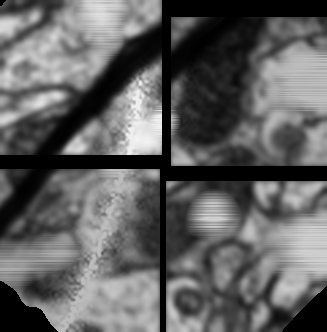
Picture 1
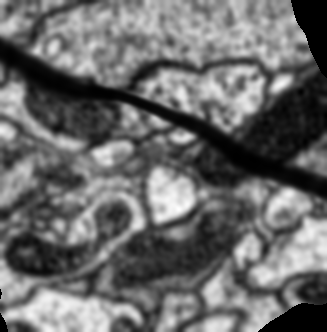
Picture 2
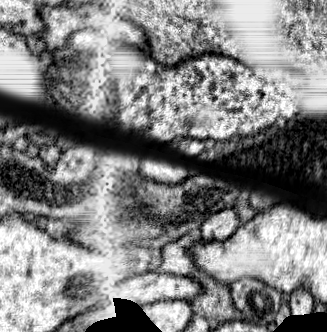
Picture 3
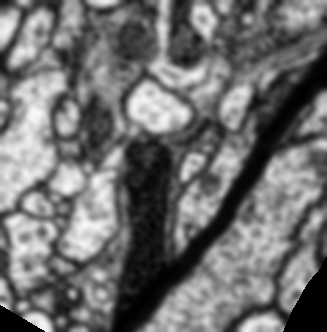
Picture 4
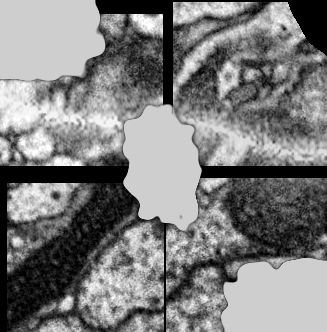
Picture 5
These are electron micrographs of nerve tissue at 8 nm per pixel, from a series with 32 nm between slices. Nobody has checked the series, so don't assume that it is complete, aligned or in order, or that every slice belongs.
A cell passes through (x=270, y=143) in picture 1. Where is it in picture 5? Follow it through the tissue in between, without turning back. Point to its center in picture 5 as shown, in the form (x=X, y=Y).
(x=39, y=143)

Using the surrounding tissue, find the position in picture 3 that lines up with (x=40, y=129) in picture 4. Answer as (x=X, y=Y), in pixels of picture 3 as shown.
(x=243, y=240)

